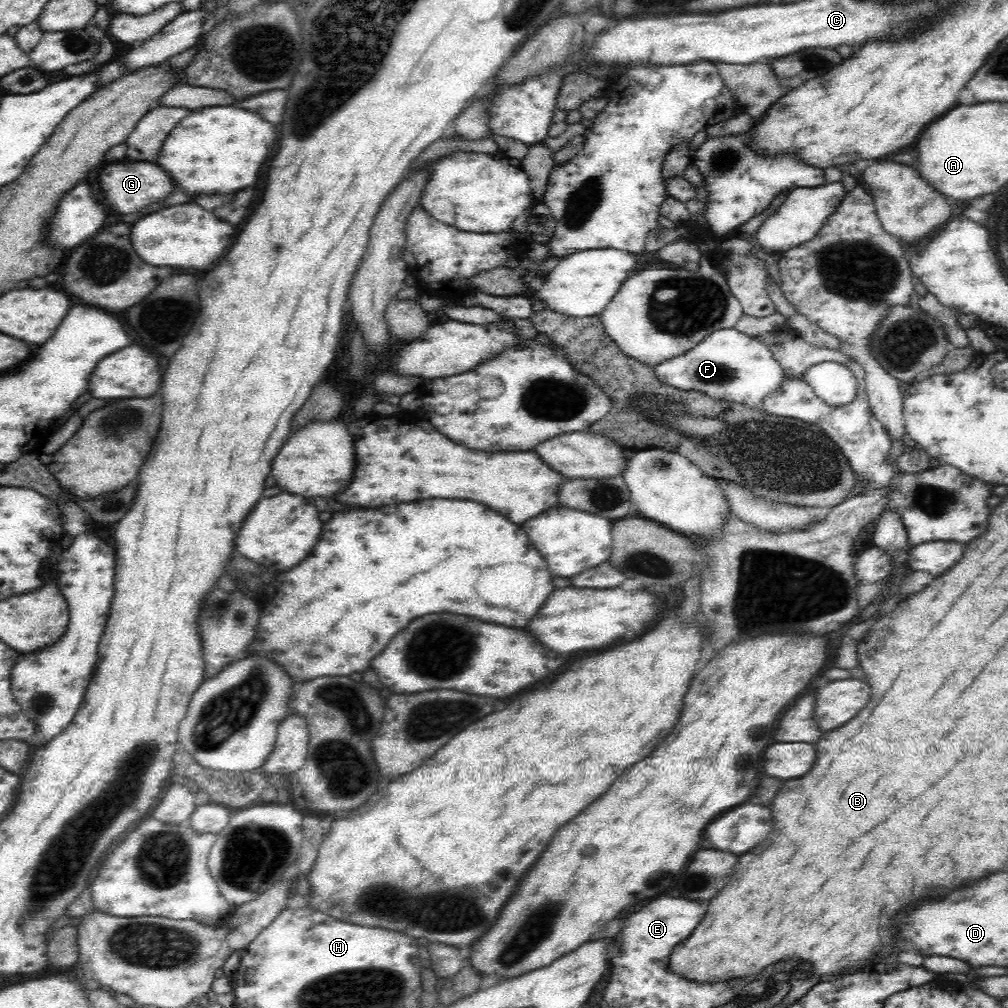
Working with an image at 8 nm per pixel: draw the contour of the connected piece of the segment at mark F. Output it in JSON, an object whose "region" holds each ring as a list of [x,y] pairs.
{"region":[[[734,327],[716,330],[702,340],[699,345],[693,346],[687,353],[665,360],[657,364],[654,369],[660,382],[665,385],[684,392],[704,393],[716,400],[730,400],[730,402],[736,402],[754,410],[762,409],[764,398],[772,394],[786,379],[791,379],[773,357],[767,344],[764,344],[759,337],[742,334]]]}

